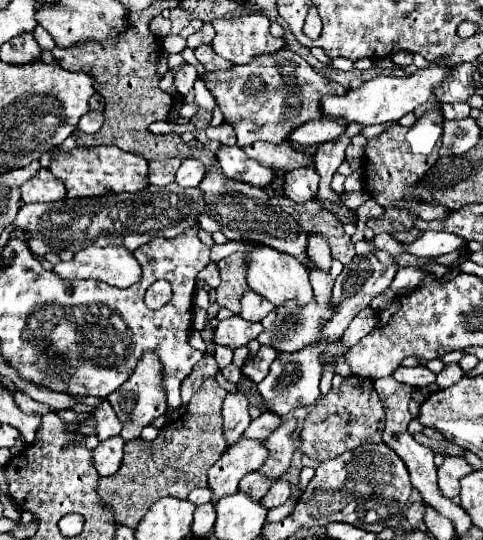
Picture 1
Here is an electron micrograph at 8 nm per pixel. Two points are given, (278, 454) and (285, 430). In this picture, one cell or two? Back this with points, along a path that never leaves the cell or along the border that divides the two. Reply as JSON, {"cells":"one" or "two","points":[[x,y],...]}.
{"cells":"one","points":[[279,442]]}

